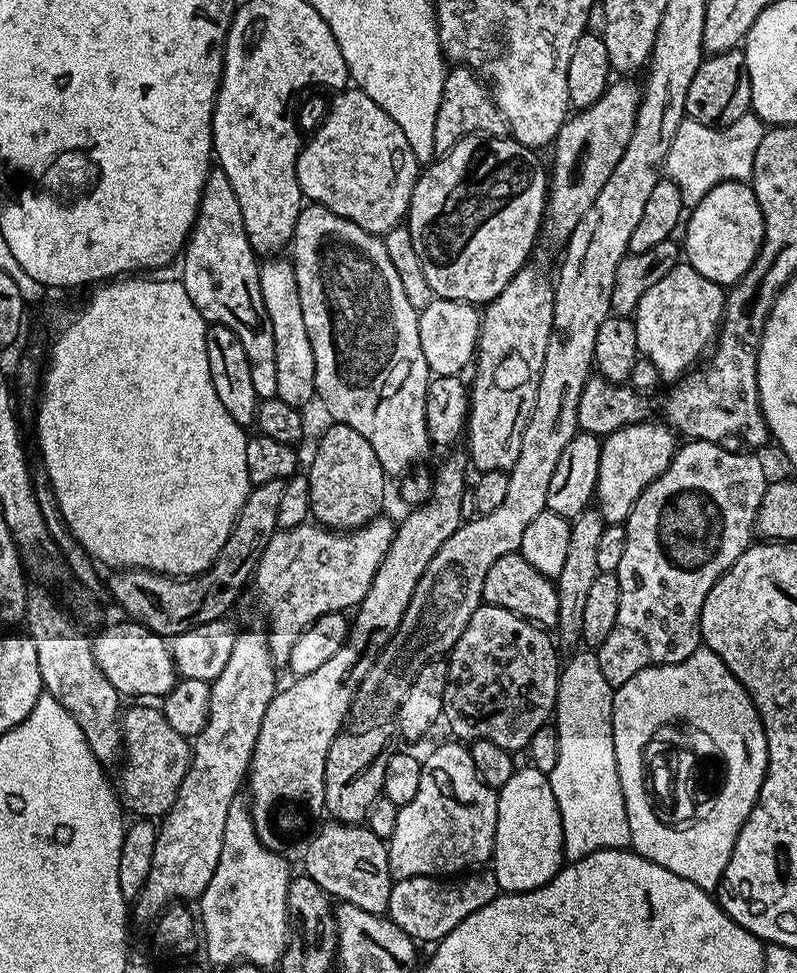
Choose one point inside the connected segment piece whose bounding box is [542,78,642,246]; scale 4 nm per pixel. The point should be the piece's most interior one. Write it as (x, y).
(587, 147)

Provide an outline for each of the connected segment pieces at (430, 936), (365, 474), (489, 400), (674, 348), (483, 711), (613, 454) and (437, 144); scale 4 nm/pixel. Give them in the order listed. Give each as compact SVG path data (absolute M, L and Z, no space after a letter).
M478 870L463 875L459 880L461 881L450 880L444 883L437 877L415 876L395 881L387 902L387 917L412 940L422 944L437 943L459 922L475 910L488 905L500 894L497 878L492 870Z
M329 423L329 428L320 436L316 444L316 453L312 456L312 465L306 469L310 486L310 513L315 523L333 530L351 530L361 528L381 515L380 507L384 504L384 483L386 477L378 462L378 454L374 454L374 446L358 434L358 430L350 430L345 424Z
M519 268L514 278L493 300L488 301L480 321L478 355L474 360L476 377L470 380L470 407L466 429L467 455L477 473L490 470L508 472L518 462L518 450L522 450L522 434L534 402L538 398L538 382L542 378L542 362L546 362L546 346L550 342L554 322L554 298L556 289L553 281L540 268Z
M687 262L676 264L674 270L670 270L670 274L665 274L658 282L654 282L654 286L650 286L650 290L646 290L646 294L642 294L634 313L638 334L636 345L643 359L654 362L661 381L679 380L695 365L692 363L700 355L703 357L713 347L716 333L720 330L720 321L724 319L725 295L725 289L721 285L710 282L710 278L702 278L702 274L698 274L698 270L694 270Z
M482 604L471 615L447 661L447 686L441 715L455 739L462 742L490 740L511 754L528 745L531 767L544 773L554 770L558 763L558 734L555 727L541 728L555 711L559 684L560 661L556 654L557 645L551 639L553 637L545 629L504 607Z
M667 423L627 424L609 436L603 437L598 462L595 507L599 508L605 524L623 524L627 520L634 502L670 466L678 447L678 436Z
M453 67L445 75L442 102L438 102L438 118L434 118L434 153L448 152L464 136L504 136L505 132L504 116L493 102L487 83L471 68Z

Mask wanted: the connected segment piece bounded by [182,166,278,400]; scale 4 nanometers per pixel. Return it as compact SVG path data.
M216 166L209 171L206 186L202 186L202 198L198 206L196 221L192 233L188 235L182 253L184 260L184 276L182 283L186 286L186 294L190 294L190 302L194 302L196 312L209 324L221 324L226 330L234 330L246 350L246 358L250 358L250 375L254 377L254 390L260 400L269 400L276 396L278 390L278 358L274 354L274 330L272 319L264 309L264 291L260 288L260 264L256 251L250 246L250 238L246 234L246 222L242 222L242 206L238 206L238 198L234 194L234 186L230 186L230 178Z

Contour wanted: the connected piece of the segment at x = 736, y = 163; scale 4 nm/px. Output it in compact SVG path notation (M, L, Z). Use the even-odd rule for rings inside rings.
M755 114L738 118L725 128L711 128L702 122L685 118L670 142L670 150L664 159L663 171L667 179L678 186L685 205L691 206L702 202L714 186L727 180L751 181L754 170L754 154L758 154L758 145L766 131L764 121Z

